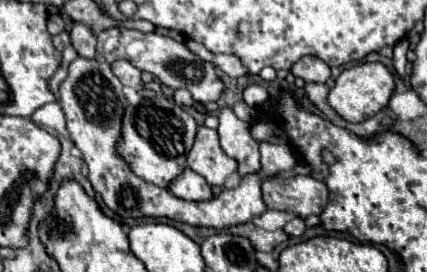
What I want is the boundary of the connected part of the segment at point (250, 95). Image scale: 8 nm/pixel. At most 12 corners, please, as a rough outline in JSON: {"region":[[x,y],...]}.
{"region":[[251,83],[243,91],[243,101],[249,107],[265,103],[267,89]]}

